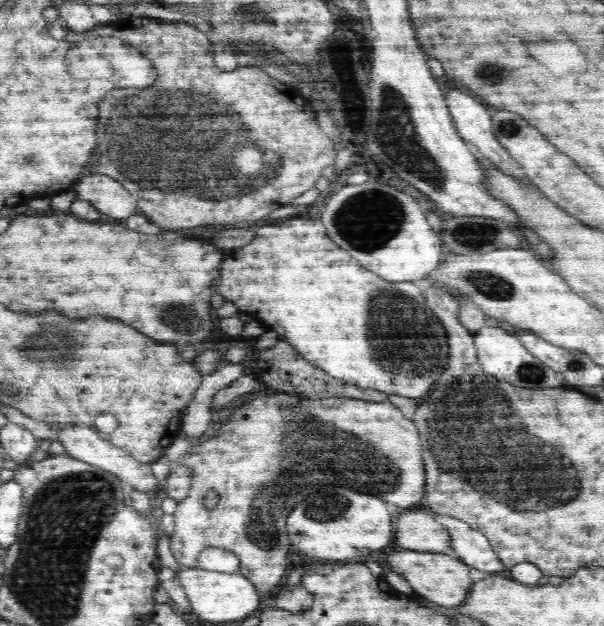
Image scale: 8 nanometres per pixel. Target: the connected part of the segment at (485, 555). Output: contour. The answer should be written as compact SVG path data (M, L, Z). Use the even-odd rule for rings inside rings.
M432 513L437 523L446 527L450 534L450 547L468 567L480 571L498 573L504 569L504 563L493 550L489 539L479 531L471 529L466 523L455 518Z

